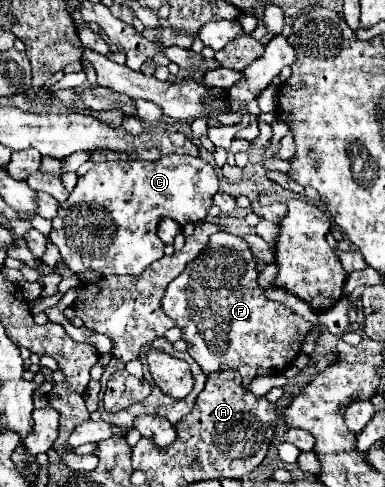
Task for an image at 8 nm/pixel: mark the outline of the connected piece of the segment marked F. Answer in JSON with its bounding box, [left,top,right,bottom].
[163,232,311,388]

